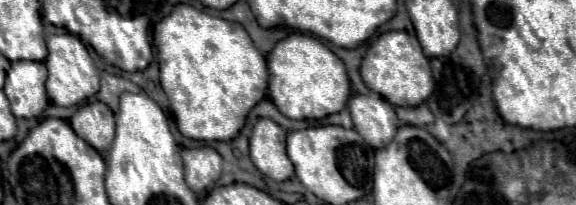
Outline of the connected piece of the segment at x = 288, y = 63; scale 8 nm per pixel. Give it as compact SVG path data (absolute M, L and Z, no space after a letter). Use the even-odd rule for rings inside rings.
M294 33L276 43L268 57L270 87L268 95L282 115L296 121L318 121L346 107L350 79L344 63L316 37Z

